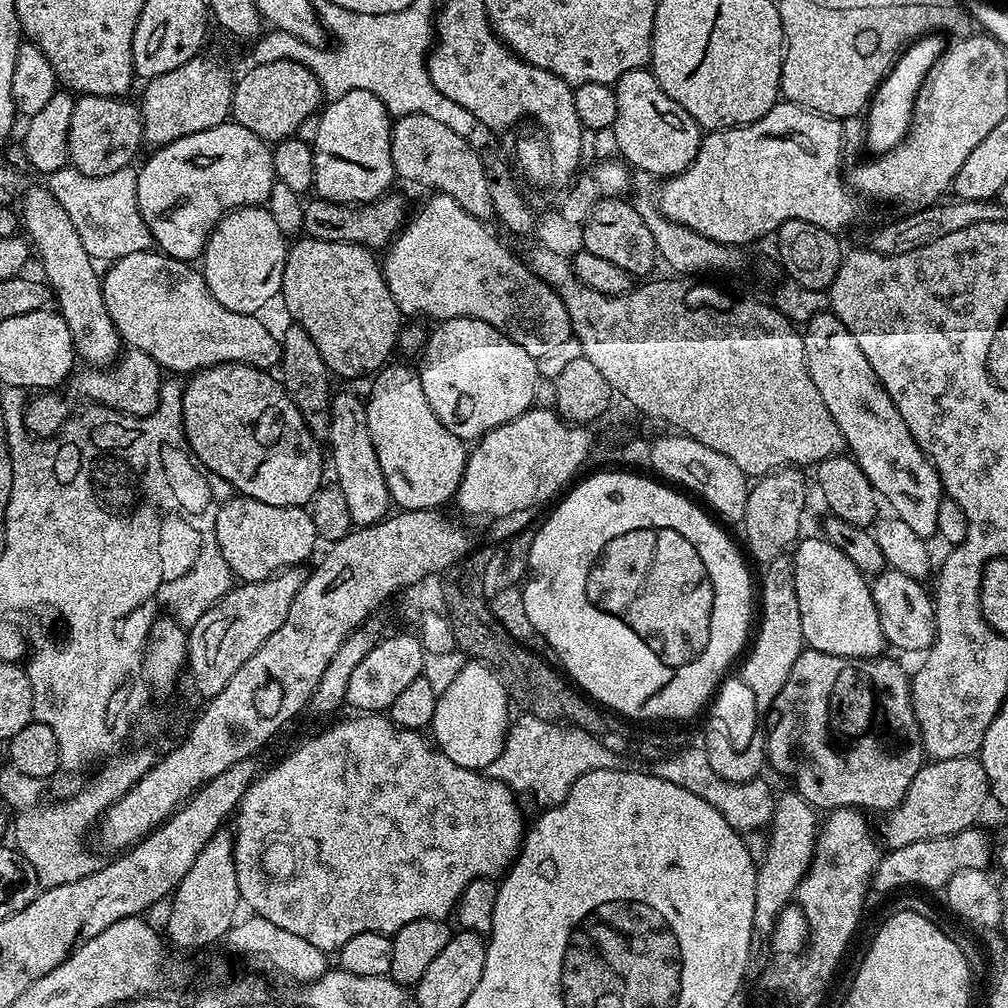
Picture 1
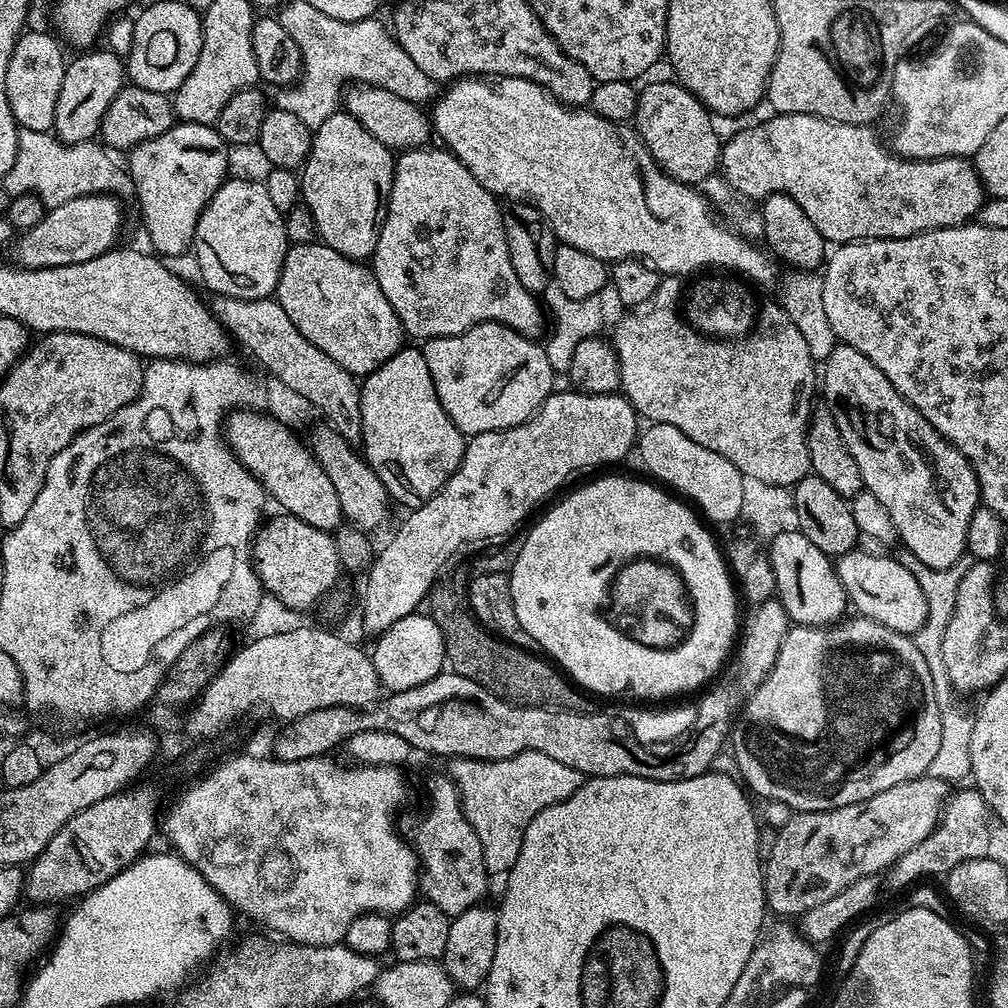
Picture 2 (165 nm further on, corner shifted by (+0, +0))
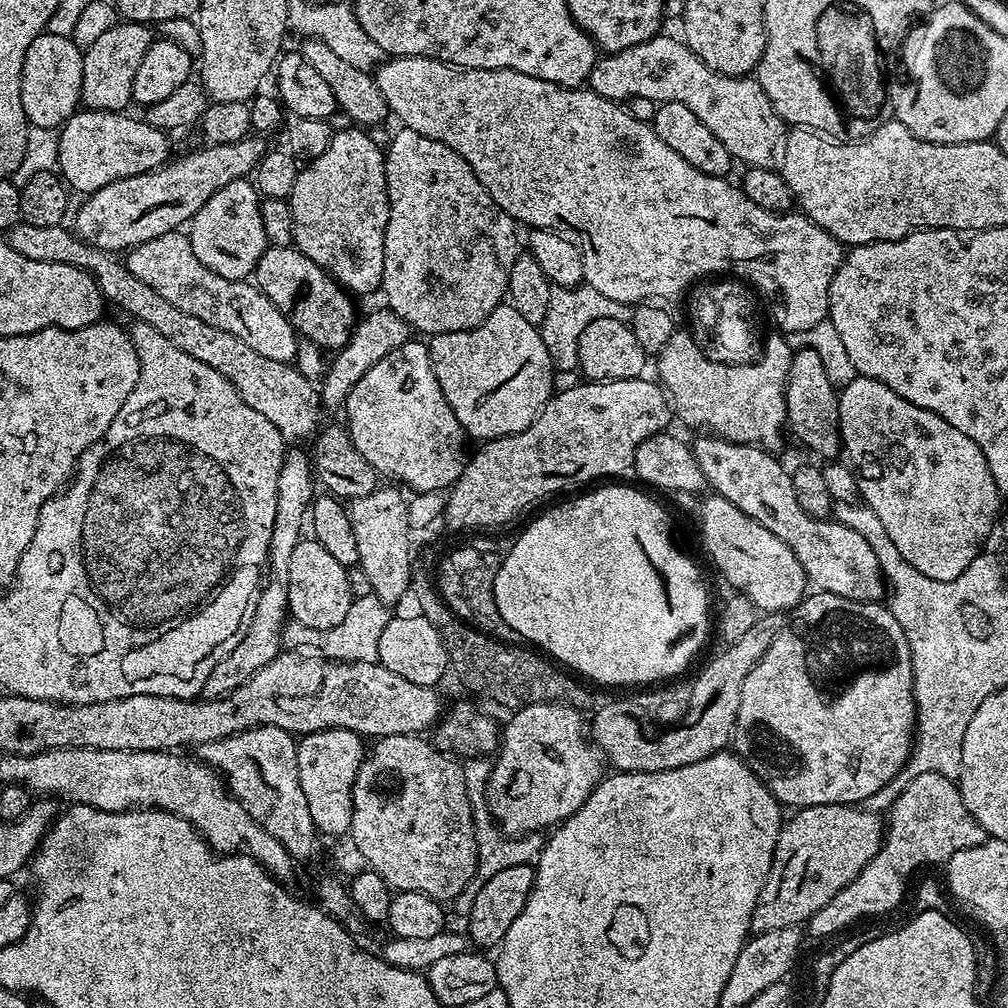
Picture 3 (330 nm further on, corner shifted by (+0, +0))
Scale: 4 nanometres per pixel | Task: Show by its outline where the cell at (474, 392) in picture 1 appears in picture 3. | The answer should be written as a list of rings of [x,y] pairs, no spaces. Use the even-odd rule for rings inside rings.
[[[505,302],[500,304],[482,323],[470,330],[458,330],[450,334],[438,334],[431,337],[427,341],[427,346],[430,362],[434,366],[434,378],[438,378],[438,386],[442,386],[442,394],[446,394],[446,402],[450,402],[450,410],[454,410],[454,418],[458,418],[458,422],[464,427],[465,433],[471,439],[473,436],[476,442],[497,440],[503,436],[518,434],[522,430],[526,430],[526,426],[530,426],[538,418],[538,414],[546,406],[549,396],[553,395],[552,374],[554,375],[554,367],[551,356],[547,353],[546,345],[540,337],[539,327],[526,322],[526,318],[522,318],[522,314],[518,314],[518,310],[514,310],[511,303]]]

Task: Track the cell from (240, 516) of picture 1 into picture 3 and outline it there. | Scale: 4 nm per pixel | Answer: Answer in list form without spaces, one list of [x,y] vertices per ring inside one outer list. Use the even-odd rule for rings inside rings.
[[[301,539],[300,544],[294,546],[294,554],[290,554],[288,611],[291,619],[302,626],[322,631],[346,620],[353,601],[348,571],[316,539]]]

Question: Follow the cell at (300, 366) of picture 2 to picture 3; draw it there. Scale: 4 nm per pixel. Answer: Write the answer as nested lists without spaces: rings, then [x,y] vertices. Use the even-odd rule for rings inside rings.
[[[183,231],[162,234],[162,238],[150,238],[150,242],[127,249],[126,263],[138,282],[146,282],[146,286],[162,294],[162,298],[178,306],[178,310],[186,310],[186,314],[194,314],[194,318],[202,318],[202,322],[210,322],[210,326],[234,334],[234,338],[274,362],[292,364],[295,361],[298,333],[282,310],[278,310],[255,283],[222,278],[222,274],[214,274],[214,270],[202,266]]]

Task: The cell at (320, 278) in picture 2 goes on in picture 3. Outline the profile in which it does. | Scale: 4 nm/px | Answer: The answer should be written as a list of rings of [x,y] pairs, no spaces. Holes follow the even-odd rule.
[[[294,246],[268,247],[262,258],[258,258],[254,283],[278,310],[282,310],[284,317],[307,343],[315,344],[321,350],[339,350],[348,345],[358,323],[356,308],[352,305],[353,297],[347,288],[322,270],[318,262],[310,262],[310,258]]]

